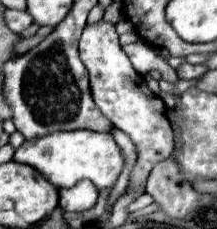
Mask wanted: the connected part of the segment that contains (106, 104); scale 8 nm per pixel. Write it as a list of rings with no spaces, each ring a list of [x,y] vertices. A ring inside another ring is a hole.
[[[103,20],[86,25],[80,41],[79,53],[83,65],[89,69],[91,95],[95,97],[101,113],[111,121],[113,127],[125,131],[137,147],[137,161],[129,175],[129,185],[145,187],[151,169],[171,157],[173,151],[173,131],[167,119],[167,107],[161,97],[157,97],[145,83],[145,79],[133,69],[129,57],[119,45],[119,35],[115,25]]]

